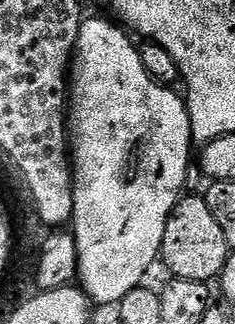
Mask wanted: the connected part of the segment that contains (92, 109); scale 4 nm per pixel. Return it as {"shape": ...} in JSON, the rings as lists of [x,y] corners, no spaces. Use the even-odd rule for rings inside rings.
{"shape":[[[86,18],[83,19],[80,26],[80,34],[72,57],[72,79],[68,84],[68,144],[72,149],[72,171],[74,174],[72,231],[76,242],[76,250],[78,251],[78,280],[80,281],[80,287],[95,305],[110,304],[110,306],[117,306],[124,298],[124,294],[128,294],[133,288],[139,287],[145,281],[142,279],[149,274],[154,260],[156,264],[159,259],[162,243],[164,242],[166,219],[170,217],[174,205],[178,203],[184,192],[182,187],[186,184],[186,171],[190,168],[192,137],[190,134],[190,115],[186,112],[185,99],[179,93],[177,96],[173,87],[157,84],[151,78],[148,70],[144,70],[144,62],[140,62],[140,54],[136,44],[129,40],[131,37],[128,35],[127,29],[119,26],[113,19],[110,20],[90,20],[90,18]]]}

